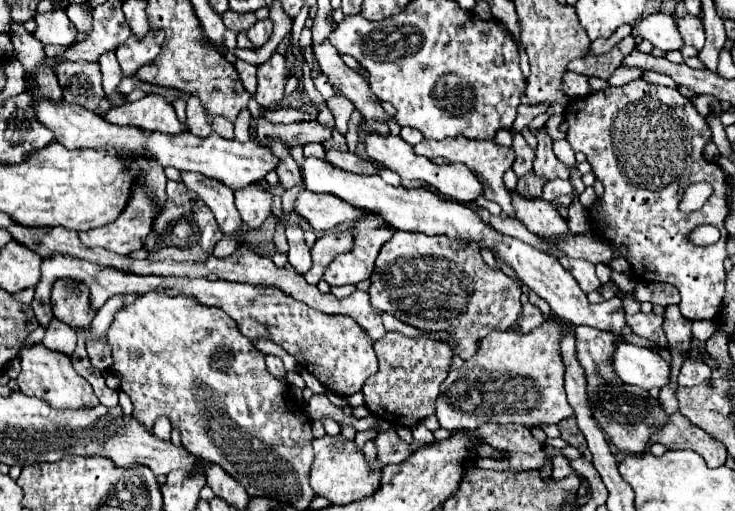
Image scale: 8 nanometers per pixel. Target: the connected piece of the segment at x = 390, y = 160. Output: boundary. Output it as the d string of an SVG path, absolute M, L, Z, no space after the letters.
M360 124L360 136L366 142L366 152L370 158L374 158L378 164L390 168L392 172L400 174L400 178L408 178L408 180L420 180L424 182L430 190L436 190L440 196L446 196L450 200L456 202L474 202L476 198L480 198L484 194L484 188L480 184L480 180L476 178L476 174L472 174L464 164L446 164L446 166L438 166L434 162L430 162L428 158L422 156L414 156L412 146L408 142L404 142L400 136L378 136L378 134L366 134L362 124Z

